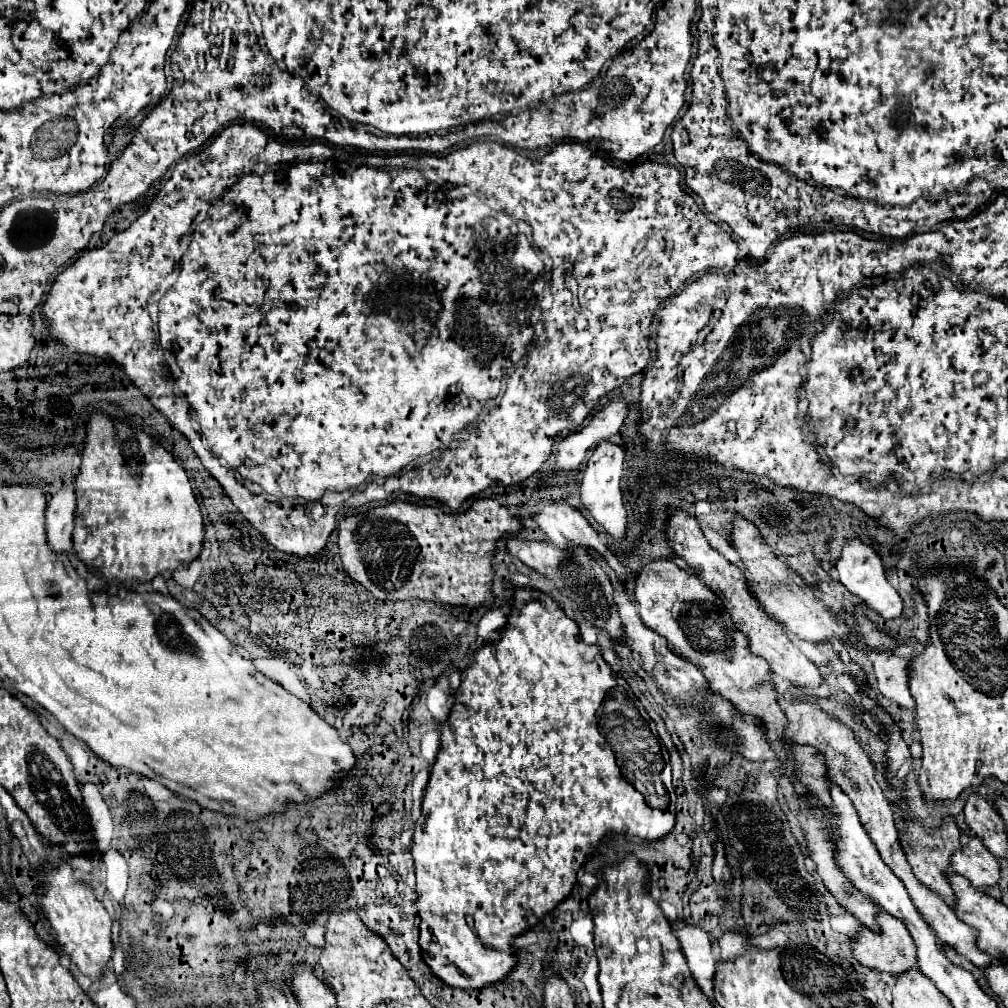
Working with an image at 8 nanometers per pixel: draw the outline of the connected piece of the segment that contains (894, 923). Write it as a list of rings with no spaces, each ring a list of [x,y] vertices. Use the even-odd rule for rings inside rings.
[[[884,910],[878,916],[878,924],[882,928],[880,934],[874,934],[868,928],[862,928],[858,938],[852,942],[852,950],[854,950],[856,960],[860,964],[868,966],[868,968],[886,972],[890,976],[900,976],[900,974],[904,974],[908,970],[918,968],[916,966],[916,944],[914,944],[912,936],[910,936],[908,928],[900,920],[896,920],[894,916],[888,916]]]

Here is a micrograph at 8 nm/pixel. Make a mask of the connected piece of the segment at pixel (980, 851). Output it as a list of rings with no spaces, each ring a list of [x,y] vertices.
[[[970,838],[970,842],[952,856],[952,870],[968,878],[974,888],[990,888],[1000,880],[1000,864],[980,838]]]

